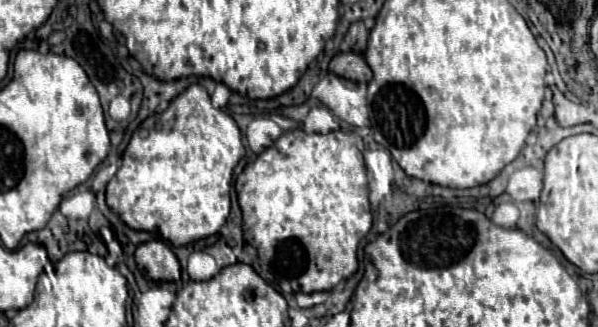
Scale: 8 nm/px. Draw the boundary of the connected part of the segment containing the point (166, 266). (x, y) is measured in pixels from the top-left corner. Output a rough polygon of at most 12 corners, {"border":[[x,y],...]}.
{"border":[[152,239],[134,251],[150,281],[180,281],[170,245]]}

